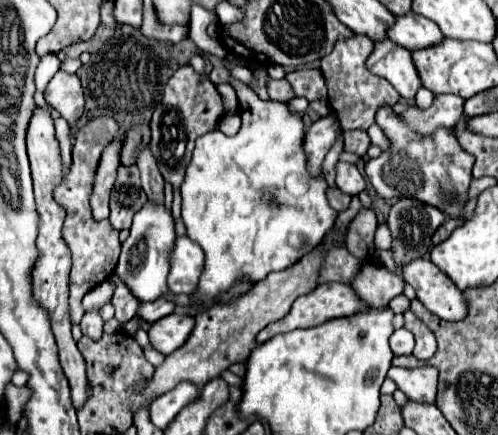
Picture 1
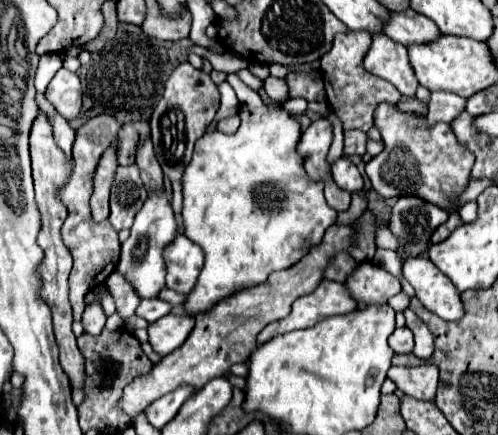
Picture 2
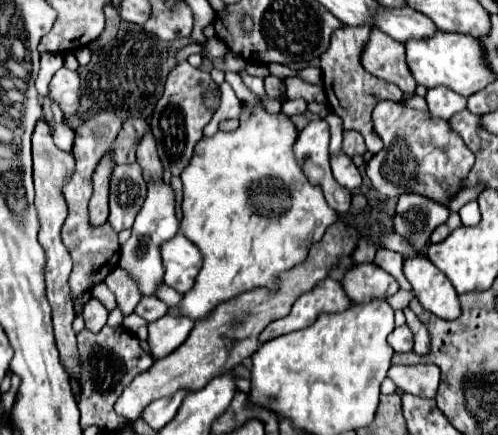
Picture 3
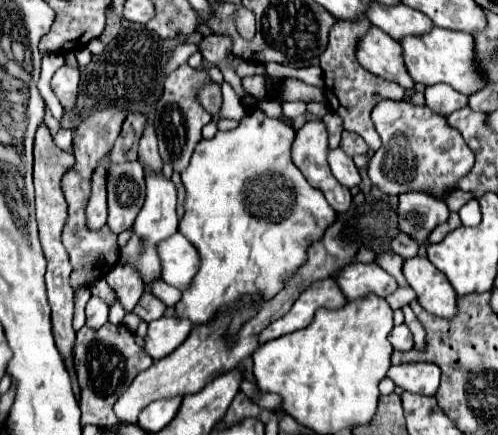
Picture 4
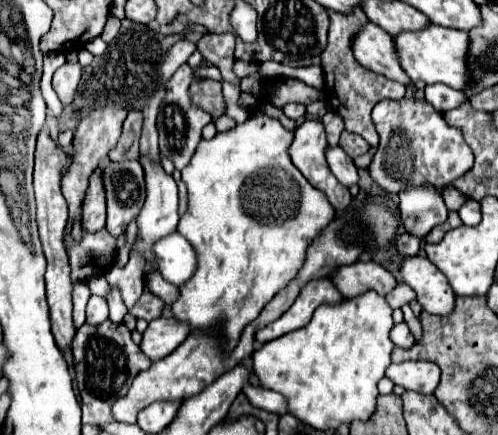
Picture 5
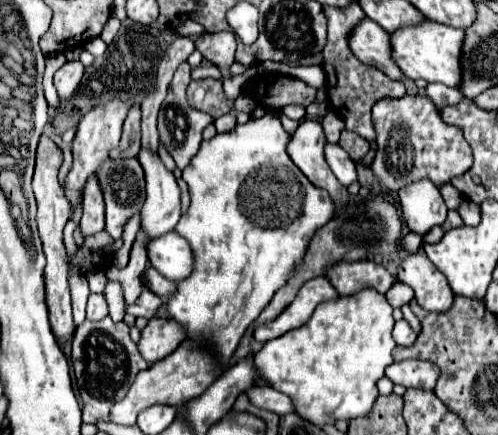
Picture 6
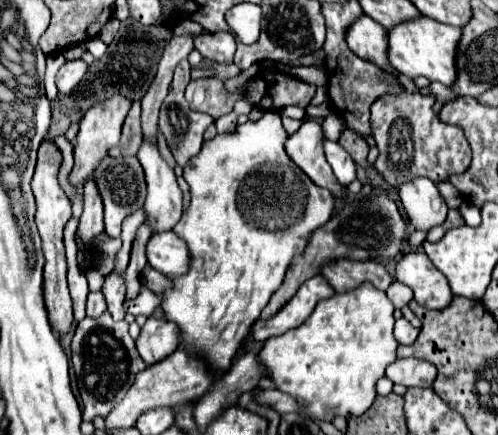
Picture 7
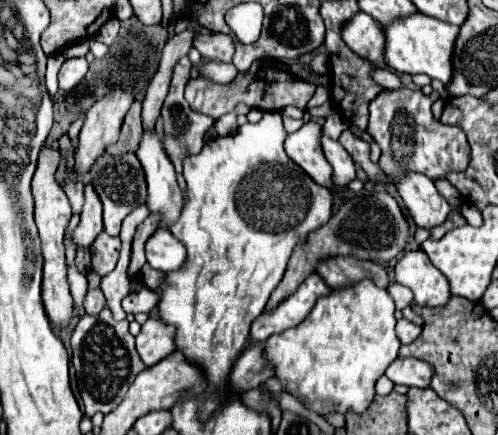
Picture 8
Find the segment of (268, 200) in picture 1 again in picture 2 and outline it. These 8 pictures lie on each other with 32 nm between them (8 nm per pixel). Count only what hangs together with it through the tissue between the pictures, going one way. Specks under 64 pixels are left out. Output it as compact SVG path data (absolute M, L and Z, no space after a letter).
M228 74L228 84L234 88L238 100L248 100L242 106L242 124L236 134L208 132L194 148L194 156L184 170L184 234L200 244L206 262L198 276L194 290L188 294L184 308L190 316L210 310L216 302L232 296L240 288L252 288L266 282L272 272L286 270L304 258L312 246L320 244L324 232L336 222L336 210L326 204L324 182L314 182L304 170L304 160L298 156L298 142L302 136L300 122L284 110L282 104L266 104L248 88L236 74Z

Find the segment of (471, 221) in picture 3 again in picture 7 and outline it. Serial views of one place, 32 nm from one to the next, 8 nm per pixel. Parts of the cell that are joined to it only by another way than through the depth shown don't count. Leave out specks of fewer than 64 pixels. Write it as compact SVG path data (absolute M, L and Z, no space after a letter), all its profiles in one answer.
M464 201L459 207L459 212L464 219L465 223L472 227L477 227L481 223L480 208L471 202Z

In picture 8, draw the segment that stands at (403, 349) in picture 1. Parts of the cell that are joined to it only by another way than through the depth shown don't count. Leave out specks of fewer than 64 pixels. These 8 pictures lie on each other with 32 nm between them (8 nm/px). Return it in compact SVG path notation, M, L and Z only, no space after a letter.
M402 318L402 320L396 322L396 336L398 336L398 340L400 340L402 344L414 342L420 332L422 332L422 328L416 326L416 324L412 324L412 322L408 322L406 318Z

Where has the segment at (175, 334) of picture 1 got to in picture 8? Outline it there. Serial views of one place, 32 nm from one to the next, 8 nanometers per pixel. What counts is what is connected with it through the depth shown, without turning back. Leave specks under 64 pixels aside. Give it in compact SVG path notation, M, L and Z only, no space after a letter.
M148 318L136 336L136 348L146 366L154 366L176 350L172 324L162 322L160 318Z

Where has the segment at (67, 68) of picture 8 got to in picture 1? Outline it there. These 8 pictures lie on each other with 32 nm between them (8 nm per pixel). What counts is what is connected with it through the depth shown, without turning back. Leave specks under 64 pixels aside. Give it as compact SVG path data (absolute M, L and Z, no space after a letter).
M58 70L54 78L48 82L44 90L46 102L60 114L64 120L72 126L76 120L80 120L84 112L84 96L82 86L76 74L68 74Z

